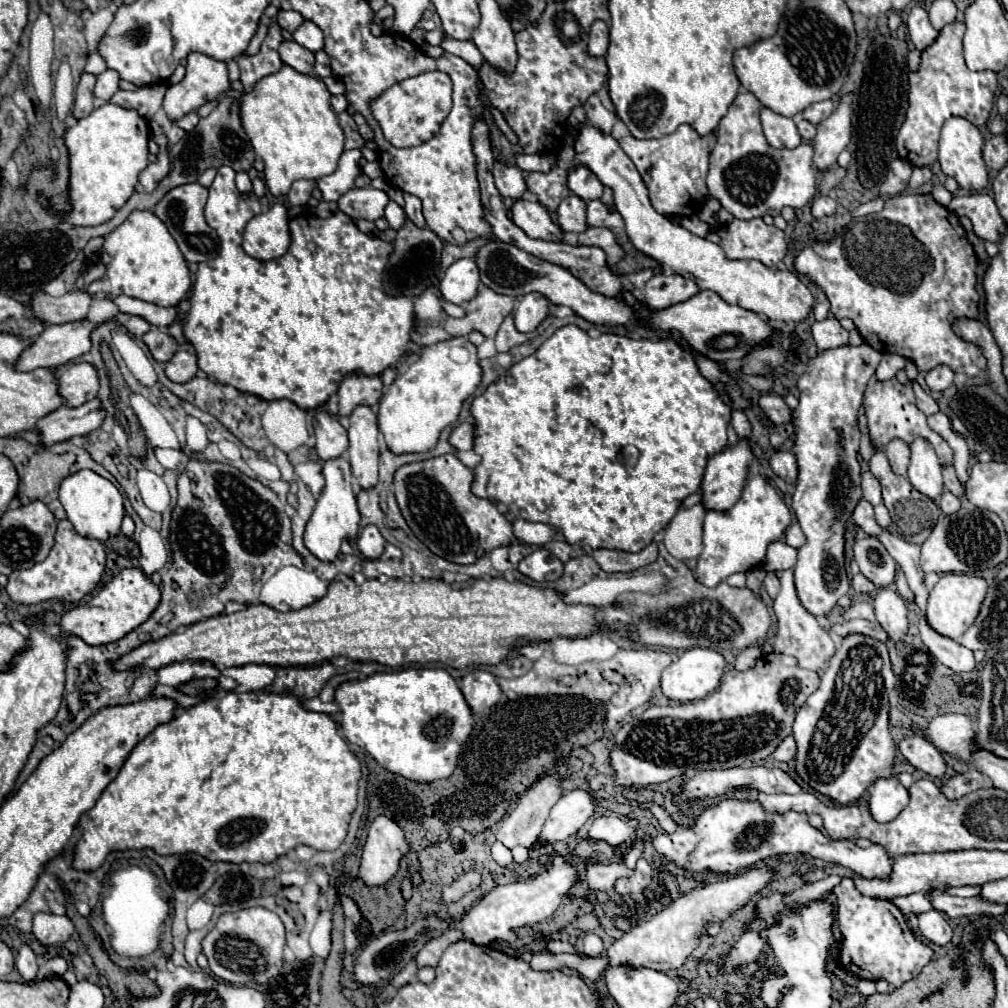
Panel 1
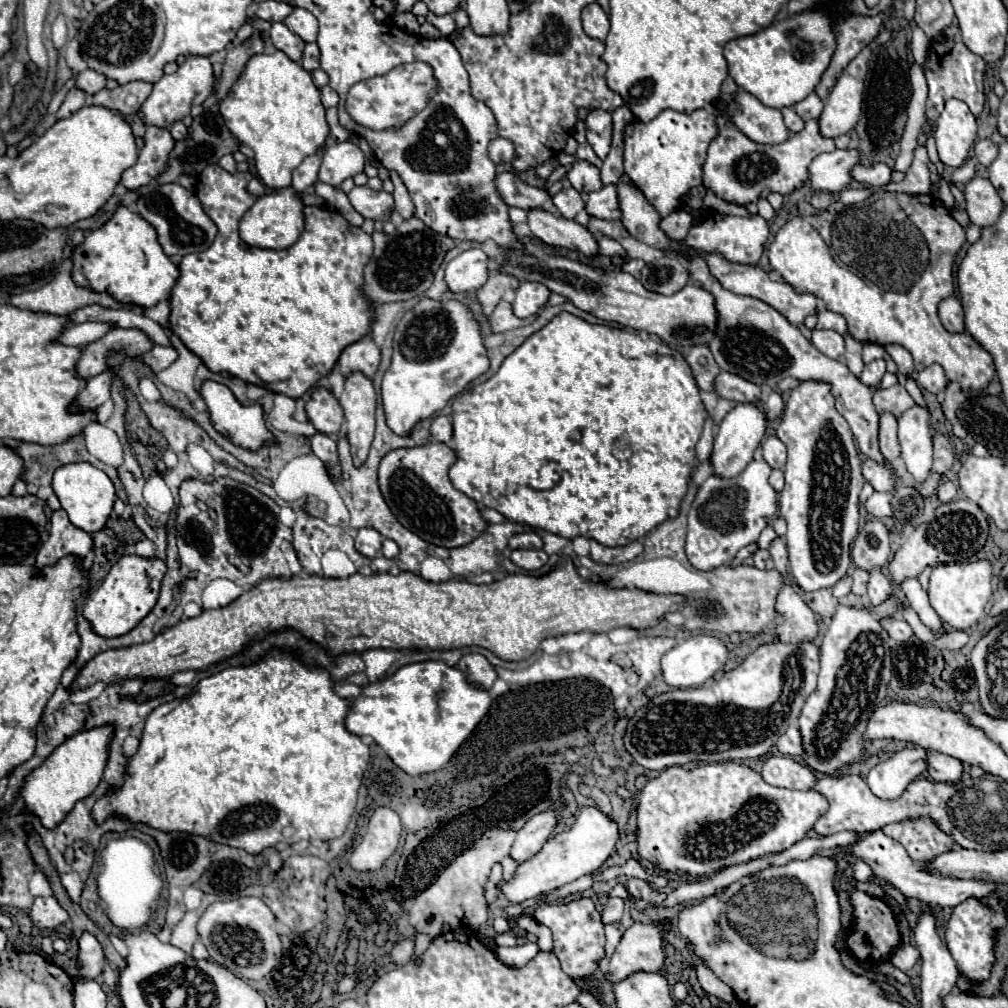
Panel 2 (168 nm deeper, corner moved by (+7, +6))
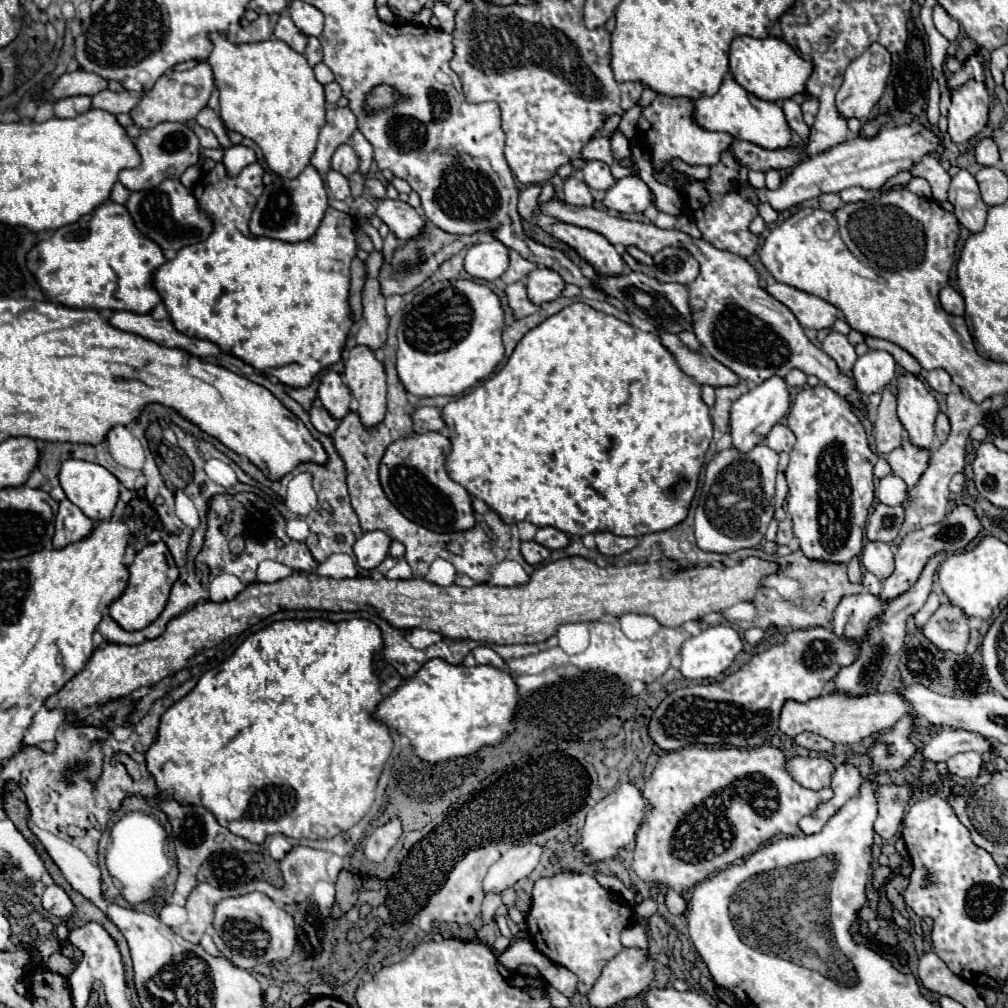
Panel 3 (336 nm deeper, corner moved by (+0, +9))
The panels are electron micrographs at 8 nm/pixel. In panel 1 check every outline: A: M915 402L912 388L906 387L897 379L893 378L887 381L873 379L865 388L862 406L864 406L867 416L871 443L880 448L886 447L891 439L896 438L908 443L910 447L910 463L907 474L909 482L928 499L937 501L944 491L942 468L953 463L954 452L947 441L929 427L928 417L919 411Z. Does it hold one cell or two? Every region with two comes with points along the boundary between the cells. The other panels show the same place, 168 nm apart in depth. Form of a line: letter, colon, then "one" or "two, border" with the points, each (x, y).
A: two, border (909, 444), (917, 436), (922, 436), (934, 449), (942, 467)

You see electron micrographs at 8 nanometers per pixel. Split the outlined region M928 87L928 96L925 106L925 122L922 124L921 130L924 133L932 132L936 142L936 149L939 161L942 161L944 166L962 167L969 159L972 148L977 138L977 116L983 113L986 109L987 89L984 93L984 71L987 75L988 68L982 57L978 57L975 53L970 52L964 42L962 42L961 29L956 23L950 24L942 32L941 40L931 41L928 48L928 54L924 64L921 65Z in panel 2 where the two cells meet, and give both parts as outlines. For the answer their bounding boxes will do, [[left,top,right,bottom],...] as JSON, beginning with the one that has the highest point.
[[921,23,987,134],[932,99,977,167]]

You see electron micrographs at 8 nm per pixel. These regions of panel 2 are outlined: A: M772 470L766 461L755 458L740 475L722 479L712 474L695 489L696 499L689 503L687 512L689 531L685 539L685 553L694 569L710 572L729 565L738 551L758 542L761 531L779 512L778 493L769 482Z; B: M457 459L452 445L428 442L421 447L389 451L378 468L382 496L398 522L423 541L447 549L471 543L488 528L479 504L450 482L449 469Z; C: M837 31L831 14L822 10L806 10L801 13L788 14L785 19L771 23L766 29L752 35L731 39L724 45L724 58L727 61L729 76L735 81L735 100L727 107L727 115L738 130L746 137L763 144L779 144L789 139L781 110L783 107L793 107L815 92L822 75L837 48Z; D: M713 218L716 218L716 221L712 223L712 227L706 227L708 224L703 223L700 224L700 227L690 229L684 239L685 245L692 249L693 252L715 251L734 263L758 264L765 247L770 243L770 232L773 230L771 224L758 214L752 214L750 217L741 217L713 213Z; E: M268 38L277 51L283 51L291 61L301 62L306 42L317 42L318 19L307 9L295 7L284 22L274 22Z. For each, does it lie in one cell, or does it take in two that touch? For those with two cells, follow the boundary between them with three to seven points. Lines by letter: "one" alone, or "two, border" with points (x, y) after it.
A: one
B: one
C: two, border (736, 89), (747, 90), (763, 104), (780, 110)
D: one
E: two, border (283, 23), (294, 32), (305, 42)

